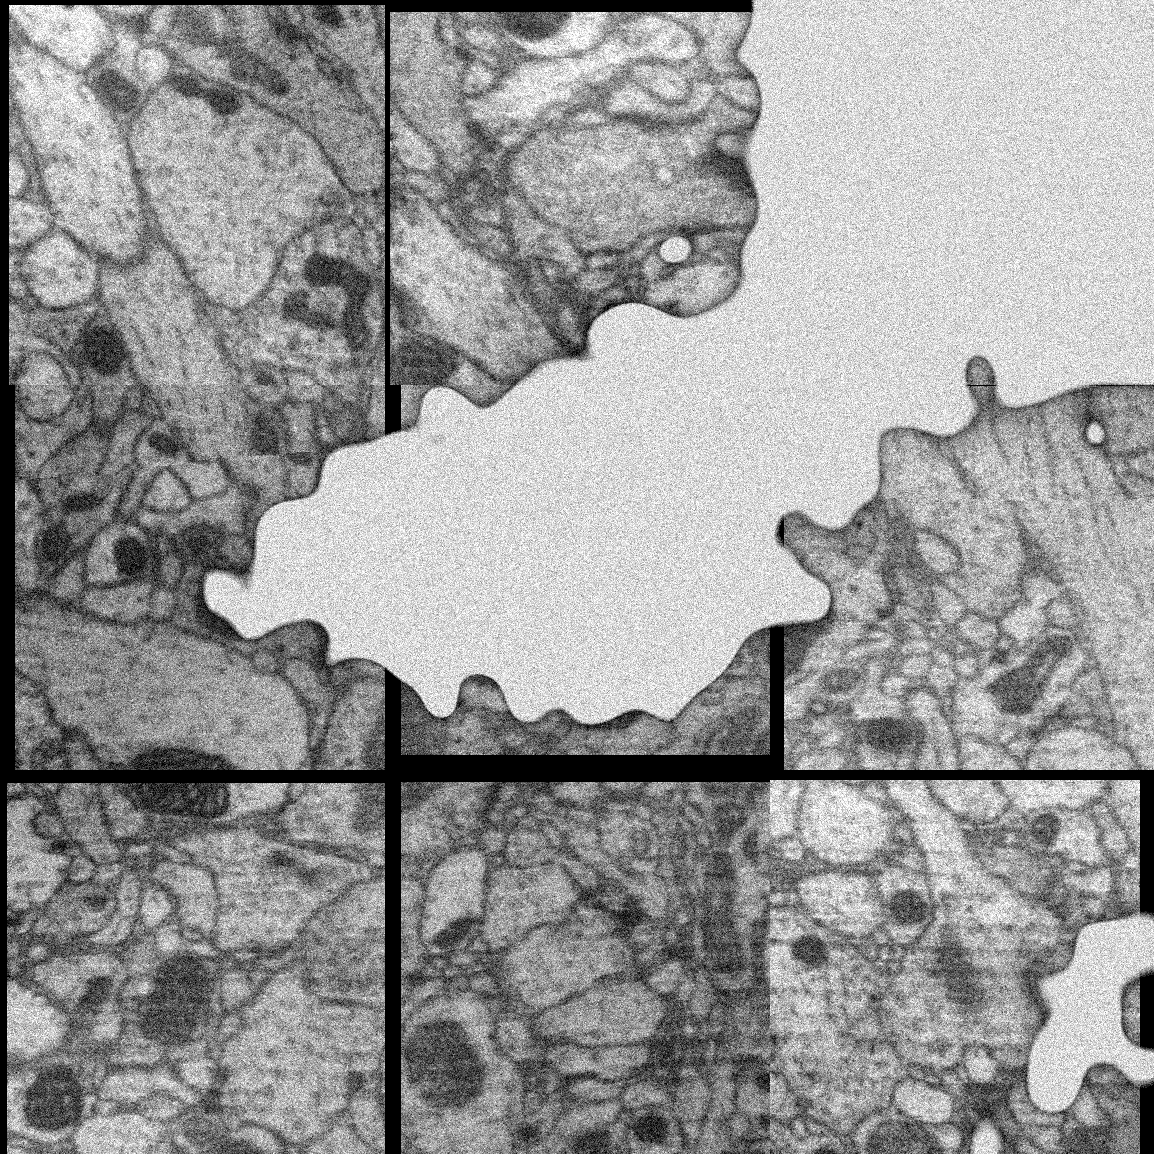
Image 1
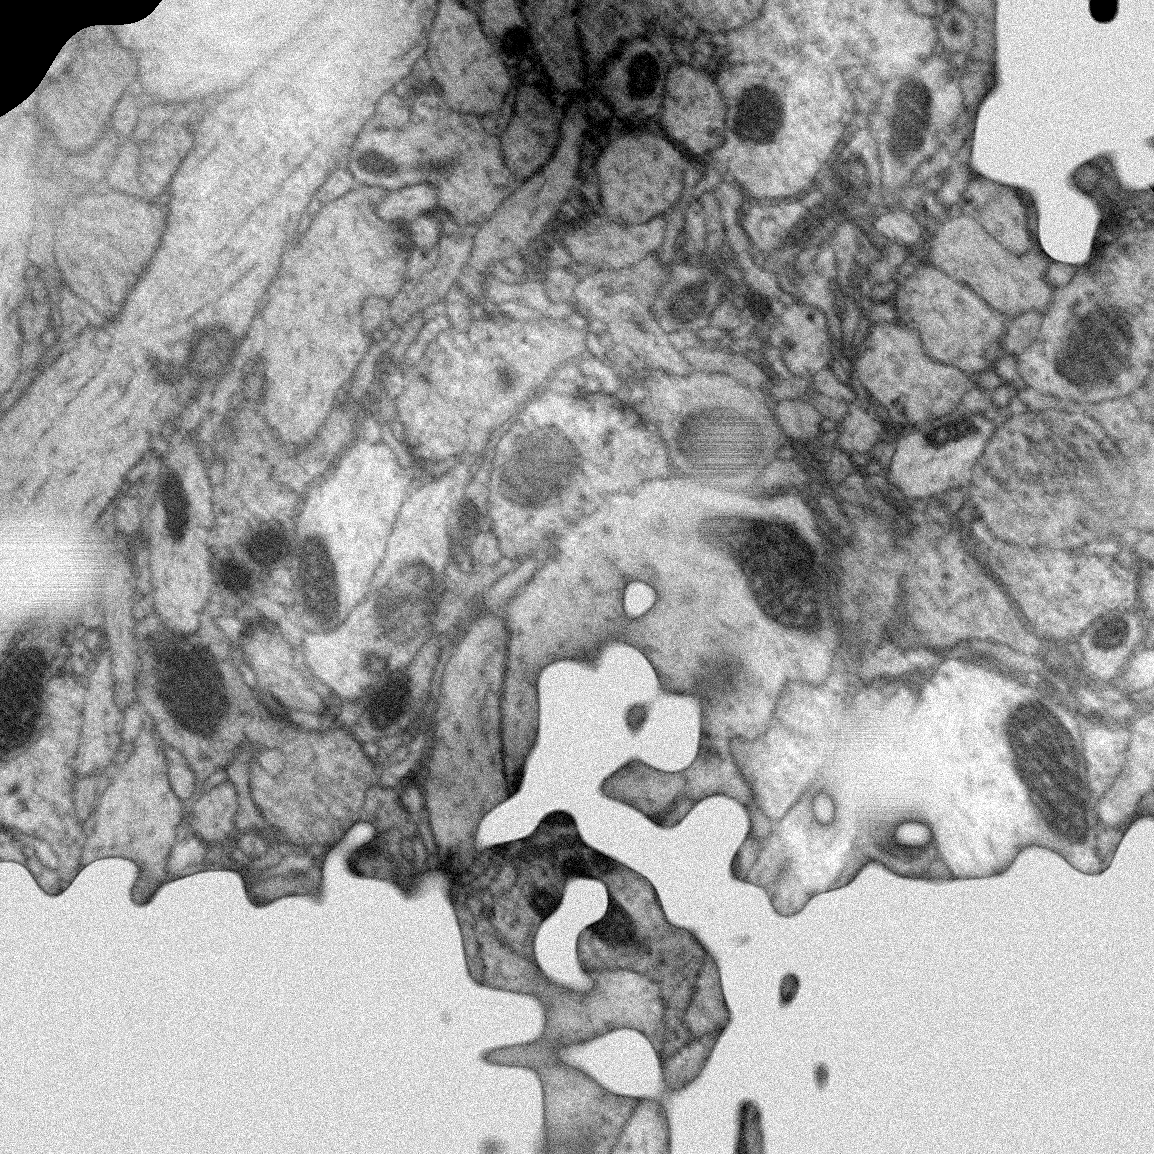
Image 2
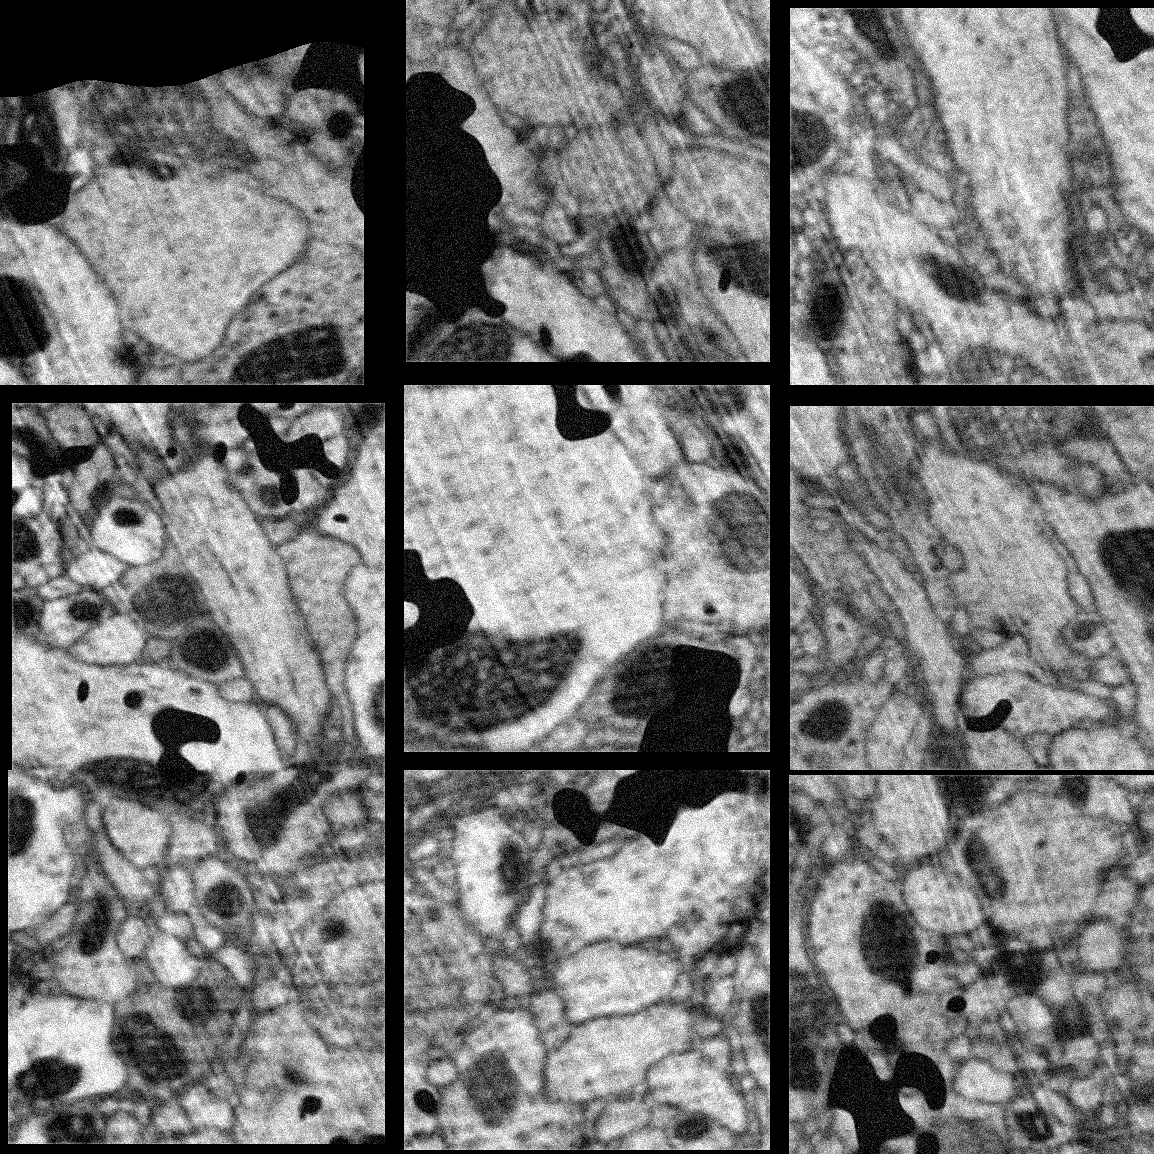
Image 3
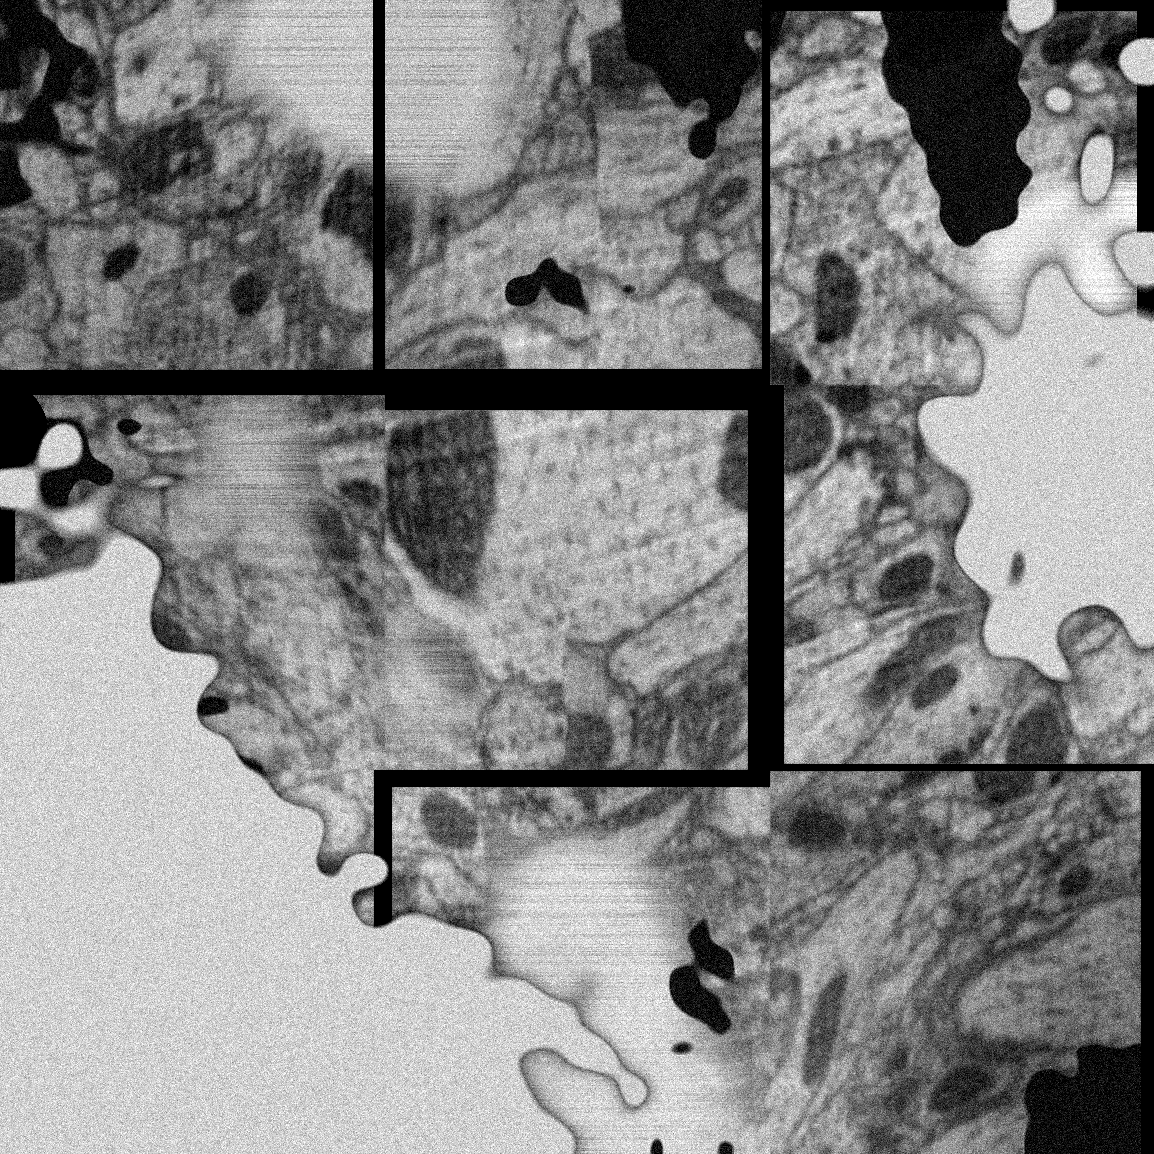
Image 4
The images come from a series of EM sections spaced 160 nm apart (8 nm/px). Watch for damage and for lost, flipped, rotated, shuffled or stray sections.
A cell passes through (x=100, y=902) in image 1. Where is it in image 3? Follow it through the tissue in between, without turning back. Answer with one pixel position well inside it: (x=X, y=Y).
(x=134, y=936)

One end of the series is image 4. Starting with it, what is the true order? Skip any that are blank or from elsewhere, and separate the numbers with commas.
4, 3, 2, 1

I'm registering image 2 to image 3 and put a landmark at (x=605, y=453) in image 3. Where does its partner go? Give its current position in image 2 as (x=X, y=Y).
(x=548, y=624)

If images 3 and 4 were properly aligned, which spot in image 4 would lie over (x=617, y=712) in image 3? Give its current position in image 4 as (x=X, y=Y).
(x=413, y=624)

